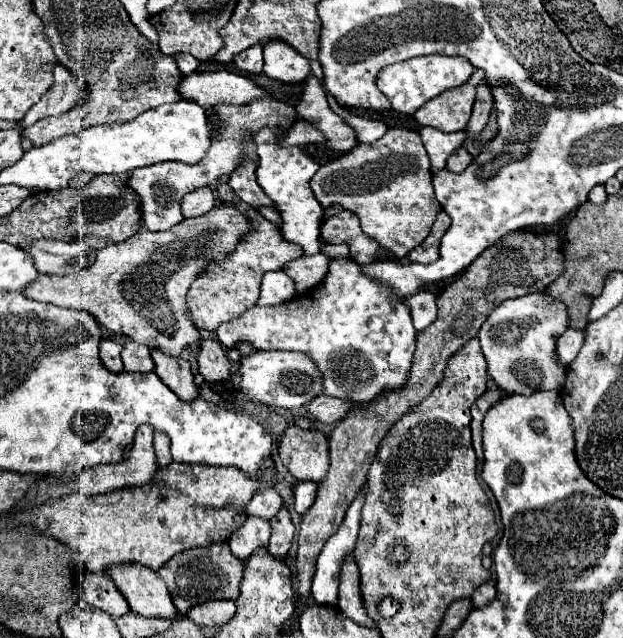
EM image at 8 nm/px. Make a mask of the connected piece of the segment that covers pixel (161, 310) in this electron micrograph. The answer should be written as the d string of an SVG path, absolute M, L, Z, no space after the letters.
M233 205L213 207L203 217L183 219L171 231L151 233L147 229L139 229L127 241L109 243L107 247L99 249L95 263L91 267L85 267L83 271L77 271L75 275L67 275L67 277L39 275L35 283L27 289L27 297L35 301L47 301L59 307L73 307L73 309L89 311L97 323L101 323L113 333L123 333L129 339L149 349L159 349L167 355L179 355L187 345L199 341L199 331L191 327L187 319L187 305L185 305L185 295L195 275L203 271L203 267L207 267L211 259L225 259L231 251L235 251L235 245L249 229L251 229L249 221Z

